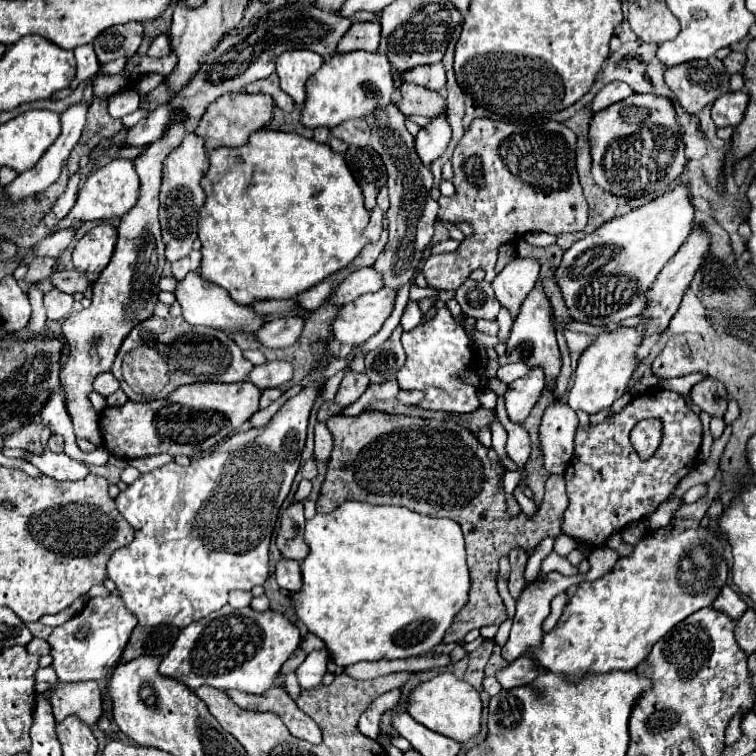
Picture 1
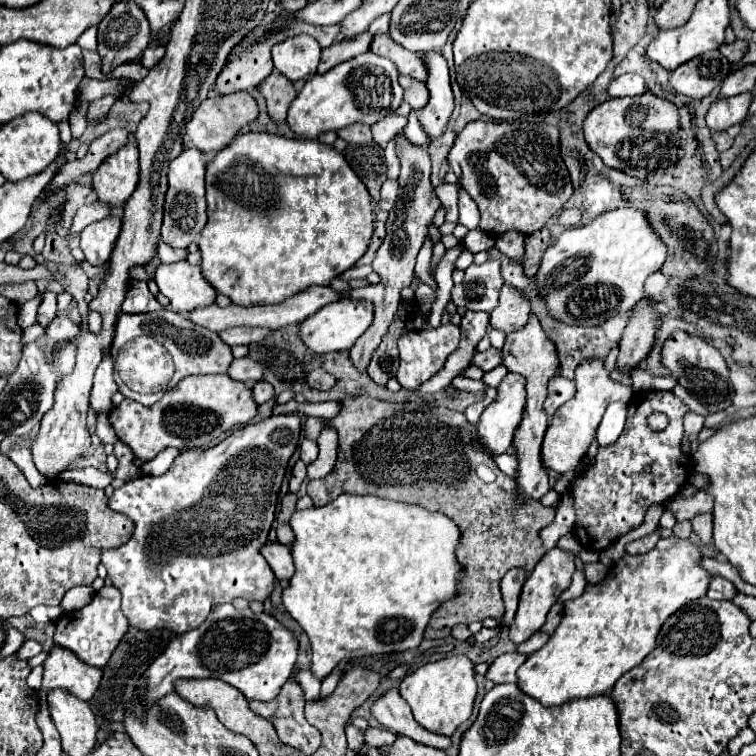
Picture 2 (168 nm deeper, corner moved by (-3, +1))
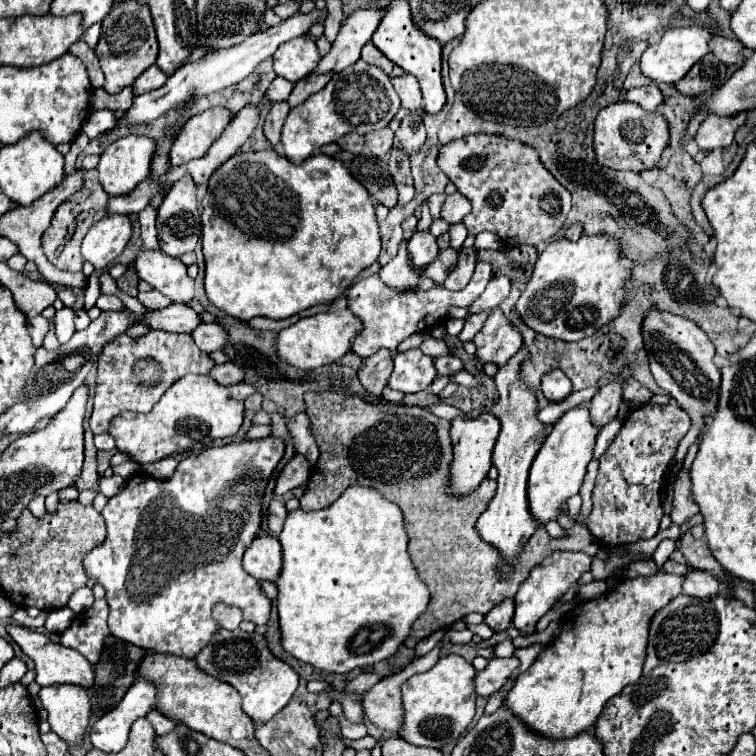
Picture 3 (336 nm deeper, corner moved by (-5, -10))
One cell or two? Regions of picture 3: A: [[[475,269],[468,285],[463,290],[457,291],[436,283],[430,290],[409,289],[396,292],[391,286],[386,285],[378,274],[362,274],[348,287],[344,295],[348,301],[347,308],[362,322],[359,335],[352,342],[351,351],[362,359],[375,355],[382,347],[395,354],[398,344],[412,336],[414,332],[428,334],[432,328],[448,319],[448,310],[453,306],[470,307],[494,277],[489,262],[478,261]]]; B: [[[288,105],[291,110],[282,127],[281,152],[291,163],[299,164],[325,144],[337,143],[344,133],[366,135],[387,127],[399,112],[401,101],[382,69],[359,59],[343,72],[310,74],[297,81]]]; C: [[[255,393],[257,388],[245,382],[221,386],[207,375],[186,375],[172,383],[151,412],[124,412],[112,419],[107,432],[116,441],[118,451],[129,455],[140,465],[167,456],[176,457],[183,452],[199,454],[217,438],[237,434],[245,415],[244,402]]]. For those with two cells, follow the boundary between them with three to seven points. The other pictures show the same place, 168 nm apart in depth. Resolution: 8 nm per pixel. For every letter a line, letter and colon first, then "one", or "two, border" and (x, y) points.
A: one
B: two, border (333, 73), (320, 89), (291, 108)
C: one

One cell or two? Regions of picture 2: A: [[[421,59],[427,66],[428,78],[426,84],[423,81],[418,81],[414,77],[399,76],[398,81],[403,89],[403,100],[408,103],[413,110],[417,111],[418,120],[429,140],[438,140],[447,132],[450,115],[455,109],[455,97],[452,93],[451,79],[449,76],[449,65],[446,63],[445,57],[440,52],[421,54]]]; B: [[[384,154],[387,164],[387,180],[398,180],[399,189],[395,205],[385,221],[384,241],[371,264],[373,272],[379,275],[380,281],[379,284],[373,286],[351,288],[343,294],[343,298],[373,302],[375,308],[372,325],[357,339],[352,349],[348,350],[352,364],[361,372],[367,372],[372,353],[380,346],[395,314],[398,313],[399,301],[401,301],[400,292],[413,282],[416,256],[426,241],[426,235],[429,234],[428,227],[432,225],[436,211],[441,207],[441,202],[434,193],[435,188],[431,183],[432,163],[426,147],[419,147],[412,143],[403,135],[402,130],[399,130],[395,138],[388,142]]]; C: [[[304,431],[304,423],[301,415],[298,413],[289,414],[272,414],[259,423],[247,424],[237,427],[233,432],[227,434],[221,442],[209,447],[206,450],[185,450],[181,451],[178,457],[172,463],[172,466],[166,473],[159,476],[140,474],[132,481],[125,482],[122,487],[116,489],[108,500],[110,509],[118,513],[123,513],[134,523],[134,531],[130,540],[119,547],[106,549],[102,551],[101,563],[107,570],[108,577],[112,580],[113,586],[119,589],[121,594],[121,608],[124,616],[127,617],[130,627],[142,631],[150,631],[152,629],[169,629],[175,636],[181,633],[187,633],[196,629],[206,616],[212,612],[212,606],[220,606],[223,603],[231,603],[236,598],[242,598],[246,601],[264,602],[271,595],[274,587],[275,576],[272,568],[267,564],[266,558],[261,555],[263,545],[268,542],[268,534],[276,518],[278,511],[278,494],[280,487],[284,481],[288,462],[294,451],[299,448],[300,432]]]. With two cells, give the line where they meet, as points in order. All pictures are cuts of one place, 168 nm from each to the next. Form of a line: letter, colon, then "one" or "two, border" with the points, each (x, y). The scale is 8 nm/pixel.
A: two, border (425, 84), (429, 98), (426, 104), (417, 111)
B: two, border (395, 138), (394, 148), (399, 162), (398, 179)
C: one

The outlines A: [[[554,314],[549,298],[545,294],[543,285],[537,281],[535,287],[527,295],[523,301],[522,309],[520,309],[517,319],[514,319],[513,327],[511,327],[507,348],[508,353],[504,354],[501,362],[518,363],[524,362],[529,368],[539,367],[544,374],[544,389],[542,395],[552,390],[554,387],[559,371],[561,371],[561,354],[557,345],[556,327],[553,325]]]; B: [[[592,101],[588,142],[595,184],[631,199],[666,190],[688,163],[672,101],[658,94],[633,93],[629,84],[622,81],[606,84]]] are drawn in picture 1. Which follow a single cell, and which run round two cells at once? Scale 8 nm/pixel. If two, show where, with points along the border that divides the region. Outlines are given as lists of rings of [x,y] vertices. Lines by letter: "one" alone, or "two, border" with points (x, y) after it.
A: one
B: two, border (634, 93), (613, 103), (592, 113)

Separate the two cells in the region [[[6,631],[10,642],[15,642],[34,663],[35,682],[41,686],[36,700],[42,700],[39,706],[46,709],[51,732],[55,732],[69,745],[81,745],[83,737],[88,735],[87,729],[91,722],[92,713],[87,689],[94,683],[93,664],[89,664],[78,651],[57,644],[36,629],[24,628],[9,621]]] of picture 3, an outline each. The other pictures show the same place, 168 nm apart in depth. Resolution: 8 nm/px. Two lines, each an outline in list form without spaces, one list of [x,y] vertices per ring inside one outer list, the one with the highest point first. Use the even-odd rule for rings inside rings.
[[[11,621],[6,624],[6,631],[10,642],[15,642],[32,662],[34,663],[34,672],[39,686],[51,686],[54,684],[78,684],[88,689],[94,683],[93,664],[81,656],[78,651],[68,648],[63,644],[57,644],[50,640],[46,634],[36,629],[24,628]]]
[[[54,684],[41,687],[36,700],[42,700],[40,707],[46,709],[47,721],[51,726],[51,732],[55,732],[65,743],[69,745],[81,745],[83,737],[88,735],[87,729],[91,722],[91,705],[87,689],[78,684]]]

